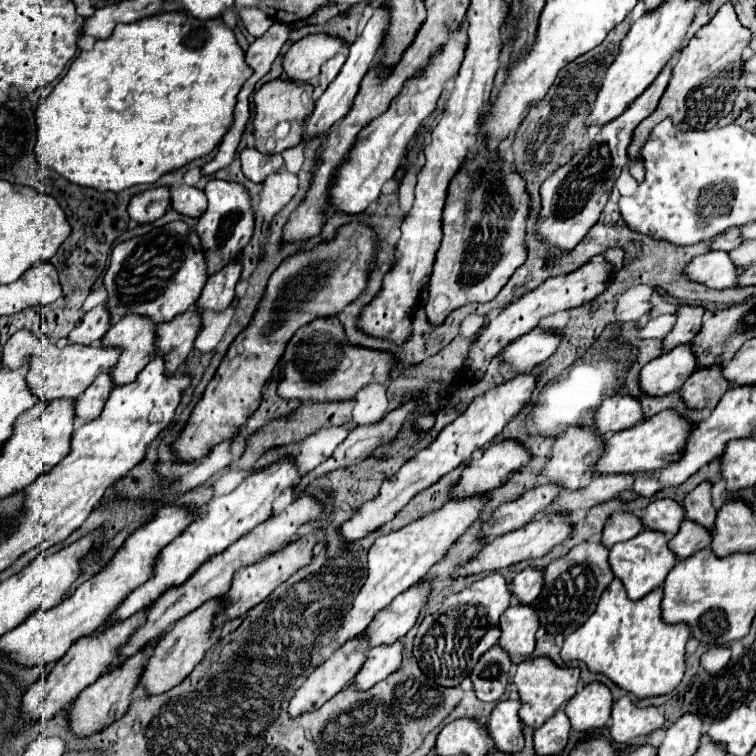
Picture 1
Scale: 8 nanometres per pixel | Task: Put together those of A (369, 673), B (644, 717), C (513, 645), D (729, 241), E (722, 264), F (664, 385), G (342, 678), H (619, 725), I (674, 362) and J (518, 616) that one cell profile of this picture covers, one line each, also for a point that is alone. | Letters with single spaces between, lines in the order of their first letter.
A
B H
C J
D
E
F I
G

